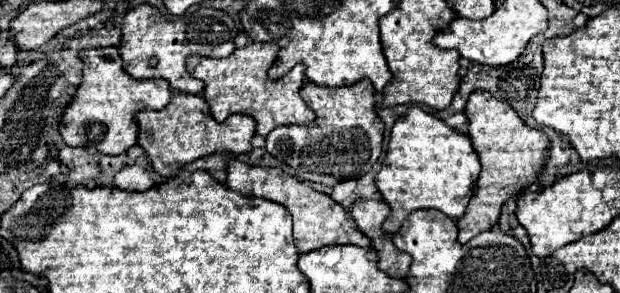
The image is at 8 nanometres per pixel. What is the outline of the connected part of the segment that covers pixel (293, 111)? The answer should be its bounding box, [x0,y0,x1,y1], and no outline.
[187,43,315,137]

